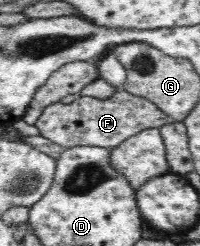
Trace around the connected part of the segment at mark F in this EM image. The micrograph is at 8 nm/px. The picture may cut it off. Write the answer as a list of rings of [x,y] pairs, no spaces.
[[[120,89],[111,94],[109,99],[81,96],[69,105],[53,103],[43,109],[35,127],[41,136],[63,148],[79,145],[114,148],[145,129],[160,129],[169,123],[172,123],[172,118],[156,107],[155,103]]]

